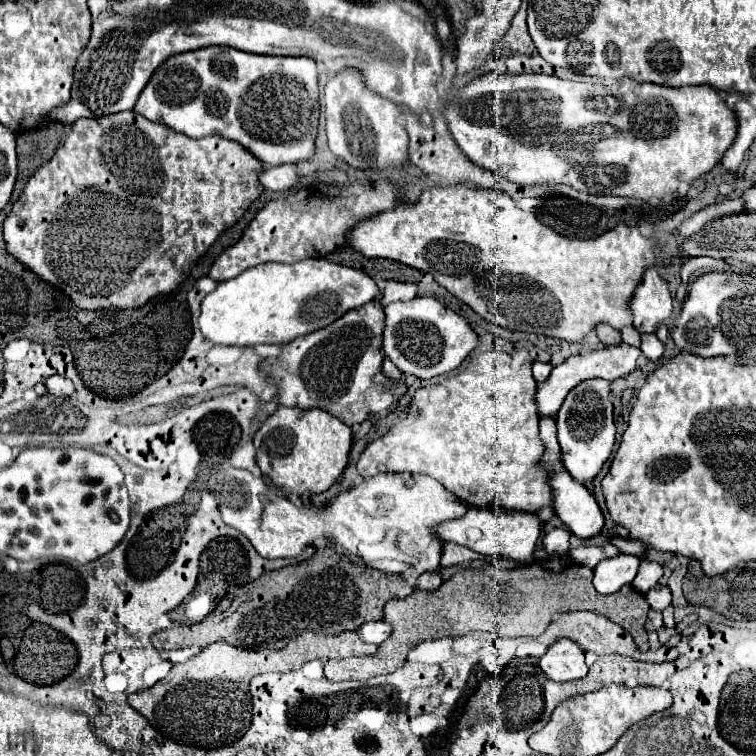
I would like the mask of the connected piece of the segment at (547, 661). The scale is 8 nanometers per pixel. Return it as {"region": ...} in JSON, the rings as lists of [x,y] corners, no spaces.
{"region":[[[560,637],[548,647],[548,651],[540,657],[540,669],[552,681],[582,679],[588,673],[584,651],[568,637]]]}

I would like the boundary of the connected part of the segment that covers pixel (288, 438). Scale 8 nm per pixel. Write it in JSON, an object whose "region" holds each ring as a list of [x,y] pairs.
{"region":[[[278,407],[254,435],[254,447],[258,451],[256,463],[262,475],[270,475],[278,487],[284,487],[286,495],[304,495],[306,491],[322,493],[342,477],[348,465],[352,429],[318,407]]]}

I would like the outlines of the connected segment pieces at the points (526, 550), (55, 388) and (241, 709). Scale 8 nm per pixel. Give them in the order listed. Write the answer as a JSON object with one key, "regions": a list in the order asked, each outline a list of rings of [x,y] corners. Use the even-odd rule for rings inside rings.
{"regions":[[[[468,509],[468,513],[460,519],[452,519],[442,523],[436,529],[436,535],[444,541],[452,541],[464,545],[480,555],[500,555],[512,559],[516,563],[532,563],[536,553],[536,541],[540,535],[540,519],[534,513],[506,511],[506,509]]],[[[52,375],[50,379],[46,379],[46,389],[48,389],[48,393],[58,395],[58,397],[70,397],[76,391],[74,383],[62,375]]],[[[212,643],[186,663],[174,665],[154,687],[128,695],[128,703],[166,739],[192,747],[224,747],[250,727],[252,699],[242,687],[248,687],[250,675],[268,671],[284,671],[282,651],[278,655],[278,651],[248,651],[228,643]]]]}

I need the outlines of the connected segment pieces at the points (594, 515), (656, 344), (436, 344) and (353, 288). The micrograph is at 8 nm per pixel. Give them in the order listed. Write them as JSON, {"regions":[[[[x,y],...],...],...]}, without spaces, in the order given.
{"regions":[[[[540,419],[540,439],[546,445],[546,451],[542,455],[540,465],[546,469],[548,473],[548,485],[552,487],[552,509],[556,513],[556,517],[562,519],[562,523],[566,525],[566,529],[578,537],[592,537],[598,535],[602,525],[604,525],[604,517],[602,511],[594,499],[594,495],[582,485],[578,483],[572,475],[568,475],[568,471],[564,471],[562,465],[562,453],[558,447],[558,439],[556,439],[556,423],[554,419]]],[[[644,333],[644,335],[642,335],[642,345],[640,345],[640,349],[642,349],[642,353],[644,353],[648,359],[652,359],[652,361],[656,361],[656,359],[664,353],[664,345],[658,341],[658,337],[656,337],[654,333]]],[[[416,297],[412,301],[396,301],[386,305],[386,327],[384,327],[384,351],[386,357],[406,375],[416,375],[418,379],[432,379],[436,375],[456,369],[468,353],[478,345],[478,335],[472,331],[468,321],[446,309],[434,297]]],[[[304,259],[298,263],[266,263],[256,265],[232,279],[220,281],[218,287],[202,299],[198,325],[210,343],[218,345],[258,345],[258,343],[272,343],[272,345],[286,345],[300,335],[308,335],[316,329],[328,327],[336,319],[340,319],[346,311],[366,305],[378,295],[378,287],[374,279],[366,273],[332,263],[328,259]]]]}

